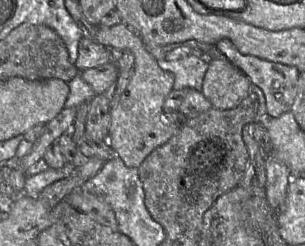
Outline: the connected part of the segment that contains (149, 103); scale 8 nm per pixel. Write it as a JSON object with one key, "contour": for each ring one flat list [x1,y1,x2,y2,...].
{"contour":[[123,22,111,27,97,26,96,41,113,52,129,50,134,55,134,72,124,93,116,101,113,94,108,142,127,167,138,168,151,152,168,142,177,132,164,121,163,110,164,102,173,90,175,76,160,68,158,61,145,48,142,38]]}

